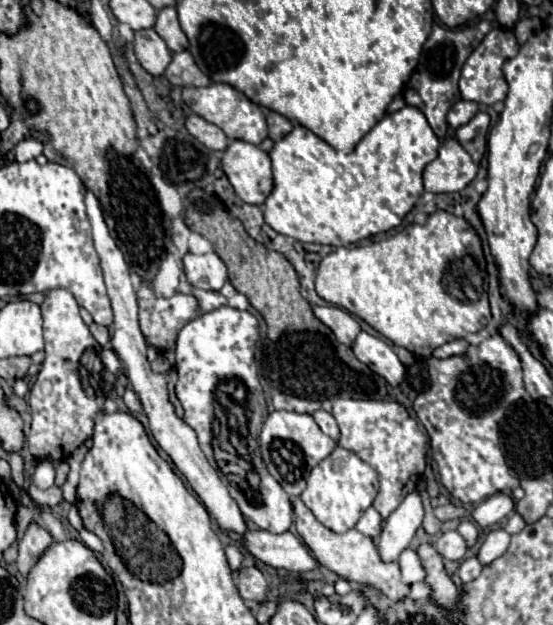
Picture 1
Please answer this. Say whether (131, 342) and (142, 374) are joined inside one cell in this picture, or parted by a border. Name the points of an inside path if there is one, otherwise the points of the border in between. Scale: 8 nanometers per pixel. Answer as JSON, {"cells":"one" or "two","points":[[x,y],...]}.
{"cells":"one","points":[[134,358]]}

